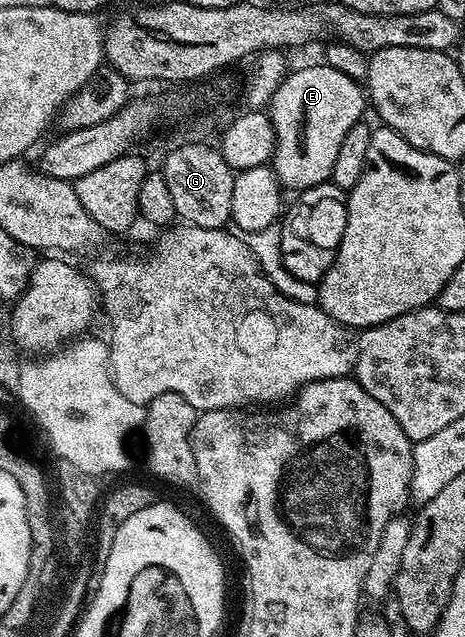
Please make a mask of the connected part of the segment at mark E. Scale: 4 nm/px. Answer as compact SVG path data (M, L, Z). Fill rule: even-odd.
M319 64L303 70L291 69L268 103L274 129L272 169L287 191L301 192L330 181L330 166L340 152L348 128L363 121L368 94L357 78L344 76L336 68Z

